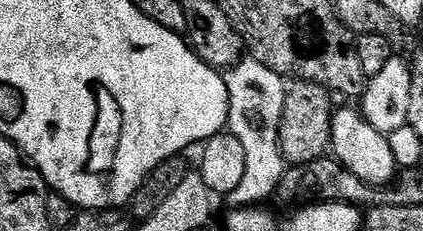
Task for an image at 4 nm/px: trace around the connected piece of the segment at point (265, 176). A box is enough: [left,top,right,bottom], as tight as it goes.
[224,57,288,208]

